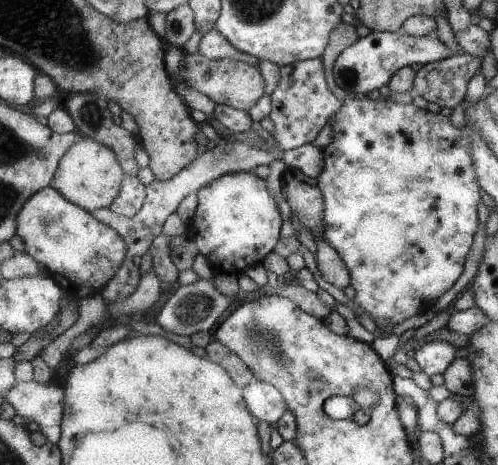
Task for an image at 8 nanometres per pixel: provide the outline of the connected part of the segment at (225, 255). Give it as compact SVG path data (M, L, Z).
M231 172L225 174L211 184L205 184L198 192L199 210L195 218L186 224L189 238L197 242L200 252L207 258L214 271L236 276L251 266L261 265L265 256L275 250L281 236L283 218L275 198L267 190L265 179L259 178L255 172Z

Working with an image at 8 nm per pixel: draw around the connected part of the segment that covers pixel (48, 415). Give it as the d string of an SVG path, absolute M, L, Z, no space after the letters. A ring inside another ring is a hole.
M37 380L19 381L7 391L6 402L26 419L37 423L39 432L51 444L59 444L63 436L65 416L65 388L57 384L43 384Z

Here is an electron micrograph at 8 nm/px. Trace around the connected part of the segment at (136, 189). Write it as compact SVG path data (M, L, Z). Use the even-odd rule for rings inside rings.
M126 174L123 180L122 191L111 204L110 209L115 214L126 217L135 216L147 200L146 186L141 183L137 176Z

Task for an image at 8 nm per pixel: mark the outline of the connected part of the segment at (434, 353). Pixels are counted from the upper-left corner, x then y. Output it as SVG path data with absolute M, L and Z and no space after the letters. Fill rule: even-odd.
M433 340L433 342L425 342L415 351L414 358L421 370L428 376L433 376L433 374L444 374L455 362L457 348L451 346L449 342L443 342L443 340L435 342Z

